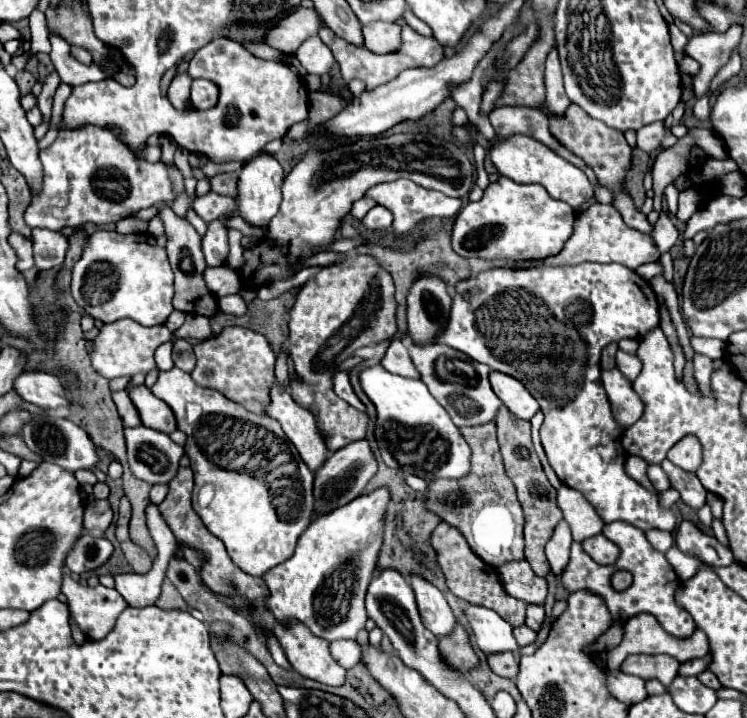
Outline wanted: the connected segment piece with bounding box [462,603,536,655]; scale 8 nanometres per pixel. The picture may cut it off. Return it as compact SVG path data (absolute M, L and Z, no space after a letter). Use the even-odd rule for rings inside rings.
M464 603L462 607L464 615L468 617L468 623L472 627L472 633L476 637L478 647L488 655L488 653L502 653L502 651L512 651L520 655L530 655L536 651L536 645L530 647L518 647L510 623L506 623L496 611L484 609L480 605Z

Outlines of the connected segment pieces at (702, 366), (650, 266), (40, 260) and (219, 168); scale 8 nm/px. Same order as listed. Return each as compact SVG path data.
M694 355L694 369L696 369L696 381L702 393L714 393L710 387L710 375L712 375L712 359L704 355Z
M647 263L638 267L636 272L643 279L646 279L647 281L649 281L654 276L658 274L662 274L664 270L663 270L663 267L659 265L658 263Z
M34 229L34 261L38 269L52 269L64 263L68 251L68 237L50 229Z
M208 161L203 167L202 171L210 178L218 174L224 174L228 172L235 172L243 166L244 162L228 162L228 163L213 163Z

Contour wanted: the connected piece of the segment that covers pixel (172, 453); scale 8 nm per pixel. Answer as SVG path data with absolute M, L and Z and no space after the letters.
M144 425L126 427L124 435L132 473L150 485L170 483L178 471L178 461L184 455L184 449L176 445L166 433Z

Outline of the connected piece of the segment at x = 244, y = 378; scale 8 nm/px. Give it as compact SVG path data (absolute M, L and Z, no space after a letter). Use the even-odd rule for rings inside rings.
M226 327L218 337L196 343L196 369L192 371L192 379L202 387L224 393L248 411L264 413L268 387L274 383L274 361L274 353L264 335L244 327Z

